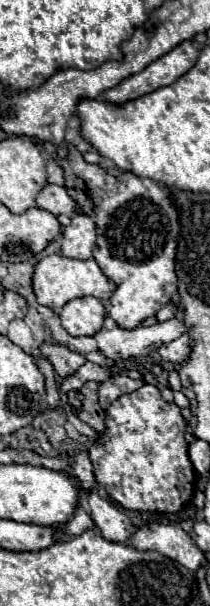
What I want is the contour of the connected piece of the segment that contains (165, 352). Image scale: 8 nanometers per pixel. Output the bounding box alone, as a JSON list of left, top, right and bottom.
[157,333,189,365]

